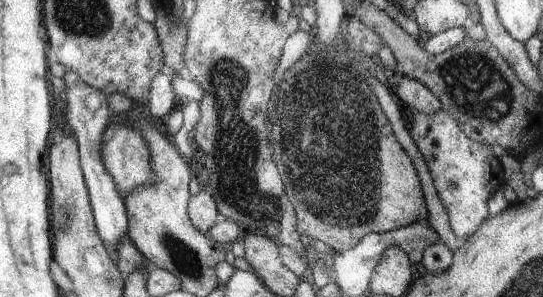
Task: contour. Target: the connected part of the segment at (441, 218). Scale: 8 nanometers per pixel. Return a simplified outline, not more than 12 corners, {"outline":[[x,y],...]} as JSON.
{"outline":[[412,156],[424,196],[428,196],[426,222],[454,252],[459,240],[450,229],[446,210],[438,199],[428,167]]}

